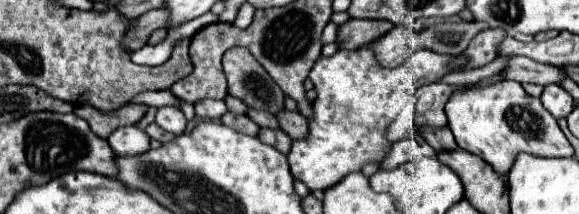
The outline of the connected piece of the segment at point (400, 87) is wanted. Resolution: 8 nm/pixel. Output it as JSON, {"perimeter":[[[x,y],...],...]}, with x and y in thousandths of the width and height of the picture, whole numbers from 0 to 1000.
{"perimeter":[[[632,220],[615,238],[587,229],[573,266],[553,266],[535,369],[549,453],[542,472],[542,547],[535,556],[535,621],[525,659],[508,659],[497,715],[497,771],[511,836],[518,836],[535,902],[563,893],[587,855],[594,818],[622,799],[625,771],[649,752],[656,762],[674,696],[667,603],[712,463],[718,421],[756,379],[777,336],[781,266],[746,248],[739,229],[715,238],[708,285],[680,322],[663,322],[649,294],[646,248]]]}

